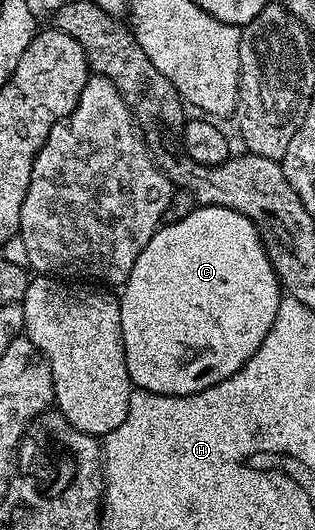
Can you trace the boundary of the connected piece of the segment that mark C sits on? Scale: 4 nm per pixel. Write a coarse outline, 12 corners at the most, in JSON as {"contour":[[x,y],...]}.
{"contour":[[227,207],[162,224],[119,293],[136,388],[239,372],[283,296]]}

